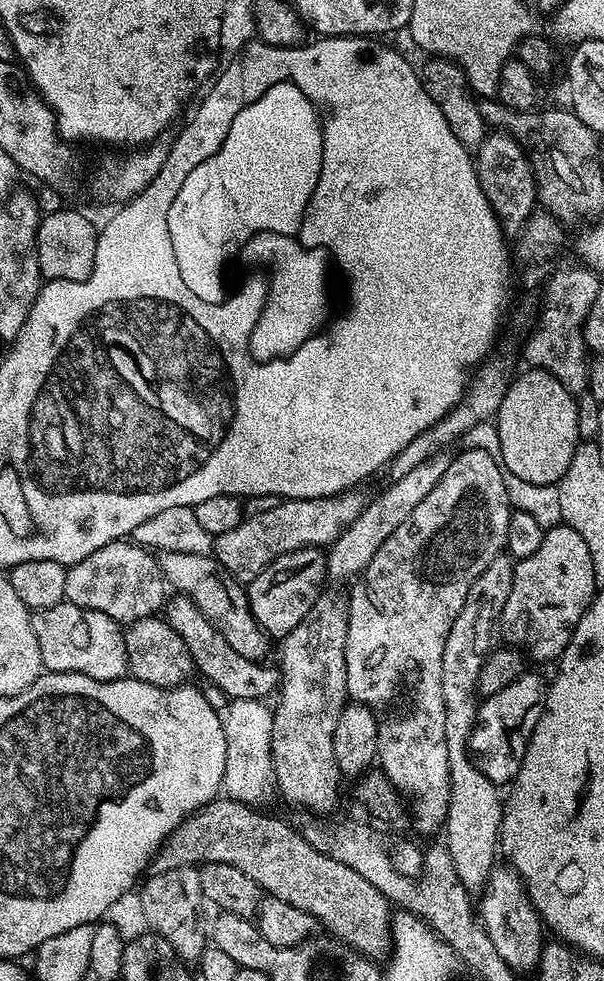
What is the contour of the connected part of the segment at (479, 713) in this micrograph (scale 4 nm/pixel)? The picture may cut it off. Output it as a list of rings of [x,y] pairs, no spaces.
[[[525,670],[521,676],[514,678],[514,682],[510,682],[510,686],[502,686],[498,694],[483,697],[479,701],[476,709],[476,723],[473,724],[472,733],[468,739],[468,750],[472,761],[476,763],[476,769],[486,778],[490,778],[490,782],[498,786],[508,786],[516,779],[518,770],[522,766],[522,758],[526,754],[526,746],[534,734],[534,726],[538,726],[538,718],[542,718],[548,685],[549,681],[543,680],[538,673]]]

